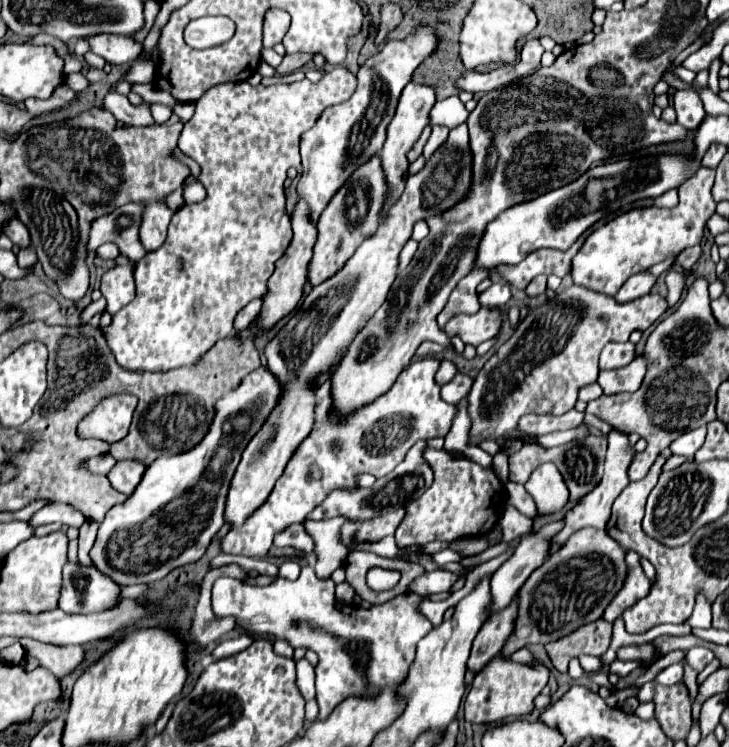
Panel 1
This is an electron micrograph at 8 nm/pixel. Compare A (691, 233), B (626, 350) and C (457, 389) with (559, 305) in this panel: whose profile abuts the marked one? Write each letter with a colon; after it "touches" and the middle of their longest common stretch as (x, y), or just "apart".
A: touches (594, 290)
B: touches (604, 346)
C: touches (470, 388)

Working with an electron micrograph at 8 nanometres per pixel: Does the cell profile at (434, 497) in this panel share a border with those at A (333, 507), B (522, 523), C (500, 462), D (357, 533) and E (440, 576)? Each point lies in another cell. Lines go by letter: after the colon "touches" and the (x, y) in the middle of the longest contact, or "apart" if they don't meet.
A: touches (428, 462)
B: touches (501, 513)
C: touches (497, 477)
D: touches (400, 522)
E: apart

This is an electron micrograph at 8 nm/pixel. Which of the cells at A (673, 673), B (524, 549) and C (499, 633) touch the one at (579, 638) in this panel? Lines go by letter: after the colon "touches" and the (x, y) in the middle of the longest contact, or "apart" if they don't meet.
A: apart
B: apart
C: apart

